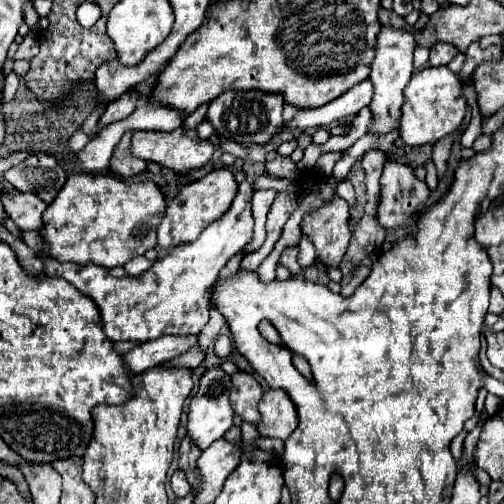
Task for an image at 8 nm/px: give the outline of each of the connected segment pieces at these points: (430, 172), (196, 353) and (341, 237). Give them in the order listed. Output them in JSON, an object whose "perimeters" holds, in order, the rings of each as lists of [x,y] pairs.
{"perimeters":[[[[429,159],[423,164],[426,170],[426,179],[425,182],[428,185],[431,191],[435,190],[438,186],[438,177],[436,172],[436,167],[433,164],[432,160]]],[[[199,343],[192,346],[187,352],[177,356],[169,362],[165,362],[163,365],[169,368],[188,368],[195,369],[202,363],[205,358],[207,350],[201,348]]],[[[333,196],[329,204],[305,212],[301,232],[315,244],[317,258],[325,266],[339,268],[351,238],[351,230],[347,226],[347,202]]]]}

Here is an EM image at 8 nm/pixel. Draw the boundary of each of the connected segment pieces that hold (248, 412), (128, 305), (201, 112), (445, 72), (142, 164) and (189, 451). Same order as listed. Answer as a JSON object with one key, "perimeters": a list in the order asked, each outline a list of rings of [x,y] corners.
{"perimeters":[[[[237,372],[231,376],[233,378],[233,388],[231,388],[231,406],[235,410],[235,414],[243,420],[243,422],[251,422],[257,426],[259,422],[259,410],[257,404],[261,400],[261,386],[259,382],[245,374],[245,372]]],[[[241,182],[237,196],[219,220],[211,222],[195,242],[183,242],[171,250],[165,258],[153,262],[153,266],[141,276],[115,278],[103,266],[75,266],[73,262],[59,262],[47,256],[43,248],[45,240],[39,232],[23,232],[23,242],[41,256],[43,270],[49,276],[61,276],[81,294],[89,296],[101,310],[103,330],[109,340],[139,340],[149,342],[163,334],[199,334],[209,322],[207,288],[217,280],[227,260],[237,254],[253,236],[253,212],[251,212],[253,188],[249,182]]],[[[207,104],[199,106],[195,112],[191,112],[189,116],[185,116],[183,126],[185,126],[185,128],[197,128],[197,126],[205,120],[205,114],[207,114]]],[[[429,66],[413,74],[411,82],[405,88],[405,102],[401,106],[401,124],[399,132],[407,146],[435,144],[439,138],[451,134],[459,128],[465,118],[467,104],[461,96],[461,80],[447,66]]],[[[119,144],[111,156],[109,168],[121,176],[135,176],[147,168],[147,162],[135,158],[123,144]]],[[[189,436],[183,438],[181,448],[179,448],[179,468],[187,474],[187,480],[193,490],[199,488],[201,474],[197,468],[197,458],[201,456],[201,448],[195,448],[195,442],[189,440]]]]}

